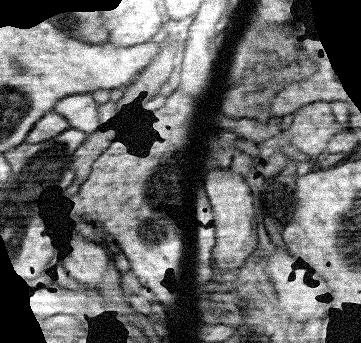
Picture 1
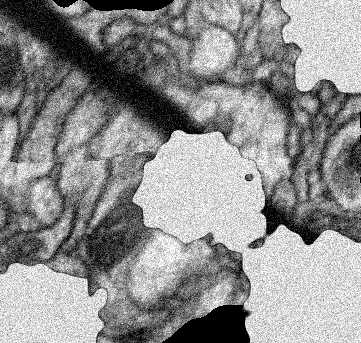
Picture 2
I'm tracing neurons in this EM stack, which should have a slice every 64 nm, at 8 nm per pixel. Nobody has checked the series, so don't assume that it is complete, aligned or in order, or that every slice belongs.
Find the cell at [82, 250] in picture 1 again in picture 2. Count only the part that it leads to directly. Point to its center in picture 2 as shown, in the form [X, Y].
[214, 53]

